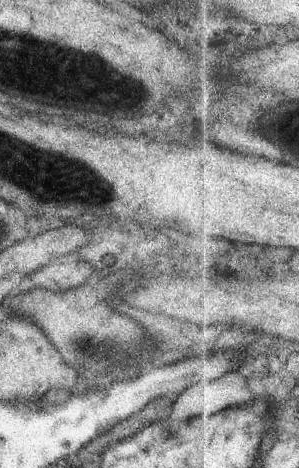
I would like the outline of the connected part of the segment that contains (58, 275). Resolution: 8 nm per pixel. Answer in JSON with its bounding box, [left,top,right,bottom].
[31,257,94,292]

